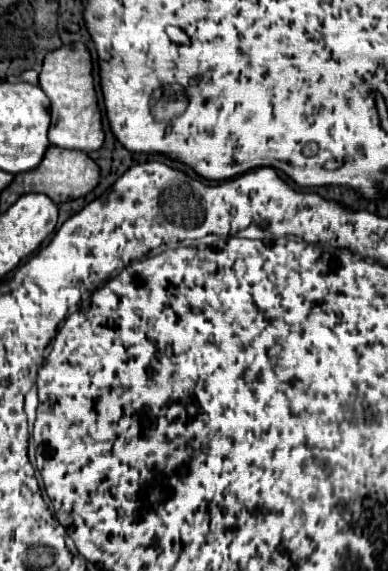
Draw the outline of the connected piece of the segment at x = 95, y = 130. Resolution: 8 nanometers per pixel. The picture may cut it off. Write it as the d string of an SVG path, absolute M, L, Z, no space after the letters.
M84 43L62 45L60 49L46 55L40 71L40 87L52 101L52 123L48 139L52 145L78 151L96 151L104 143L102 113L98 107L98 97L92 77L94 65L92 55Z

